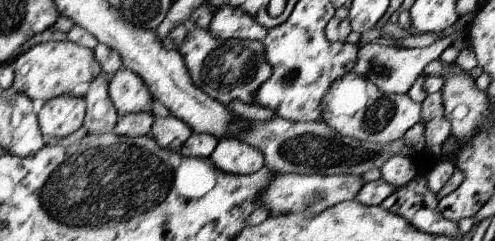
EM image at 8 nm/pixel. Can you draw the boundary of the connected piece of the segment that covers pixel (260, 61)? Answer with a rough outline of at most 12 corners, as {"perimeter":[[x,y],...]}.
{"perimeter":[[189,26],[177,51],[193,84],[253,104],[272,73],[261,41]]}

